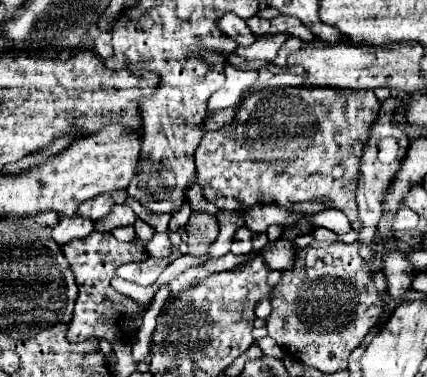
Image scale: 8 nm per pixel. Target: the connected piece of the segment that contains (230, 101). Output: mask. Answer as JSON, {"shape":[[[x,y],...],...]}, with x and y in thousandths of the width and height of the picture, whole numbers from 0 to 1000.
{"shape":[[[529,170],[529,223],[492,255],[487,292],[548,286],[553,276],[562,276],[567,255],[595,233],[600,207],[604,207],[604,191],[595,186],[553,186]]]}

